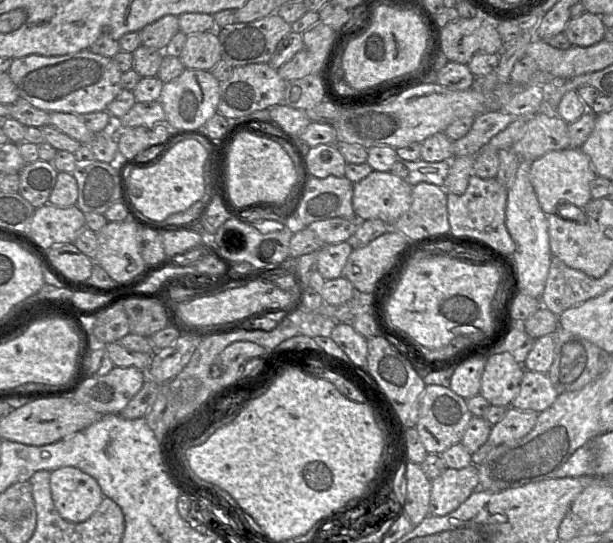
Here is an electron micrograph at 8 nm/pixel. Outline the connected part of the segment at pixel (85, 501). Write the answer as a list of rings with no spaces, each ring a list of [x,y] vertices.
[[[61,467],[50,475],[54,505],[60,516],[69,522],[87,520],[103,501],[98,482],[76,467]]]

